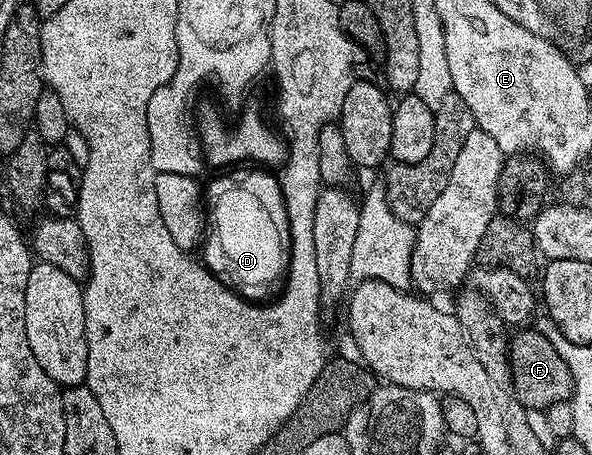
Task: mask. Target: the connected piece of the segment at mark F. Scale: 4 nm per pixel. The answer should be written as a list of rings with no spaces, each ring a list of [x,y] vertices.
[[[524,327],[510,337],[509,355],[511,357],[511,388],[515,392],[514,399],[528,410],[546,410],[550,404],[570,401],[575,393],[573,374],[569,374],[569,366],[565,366],[565,358],[545,338],[538,327]]]

